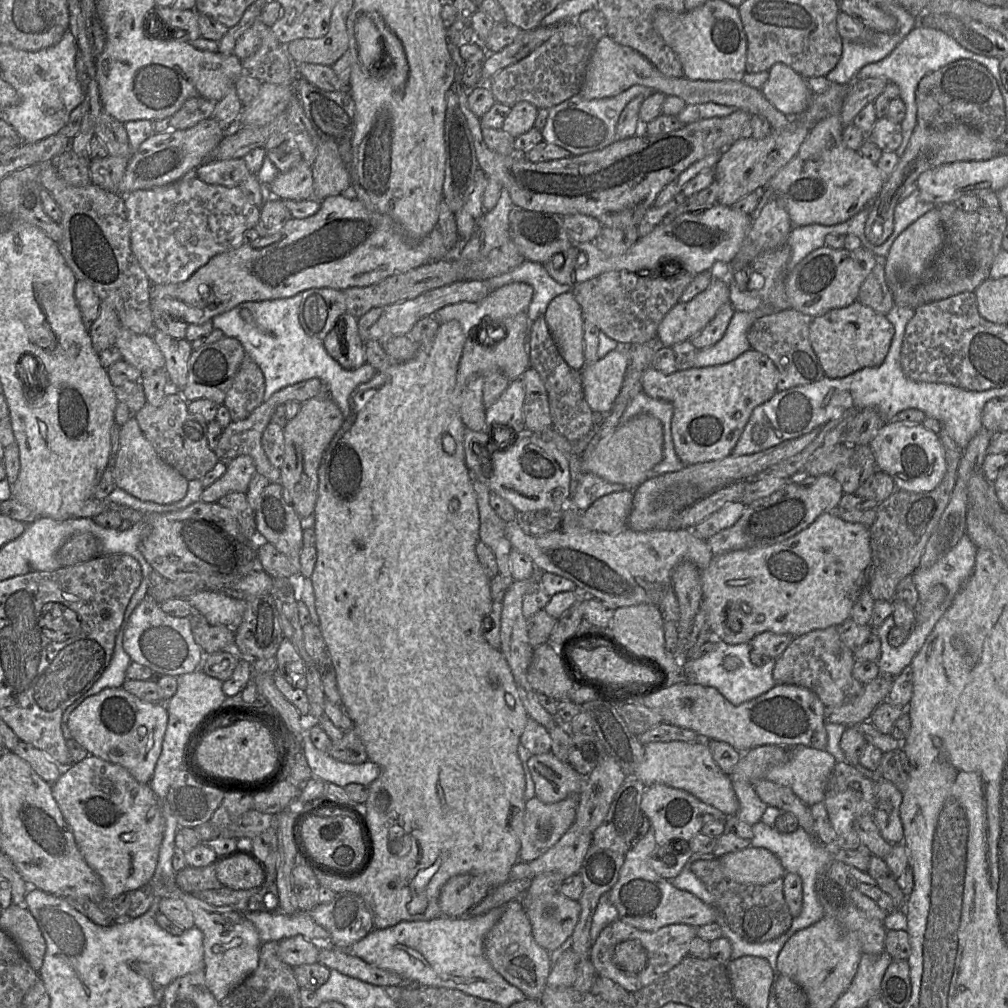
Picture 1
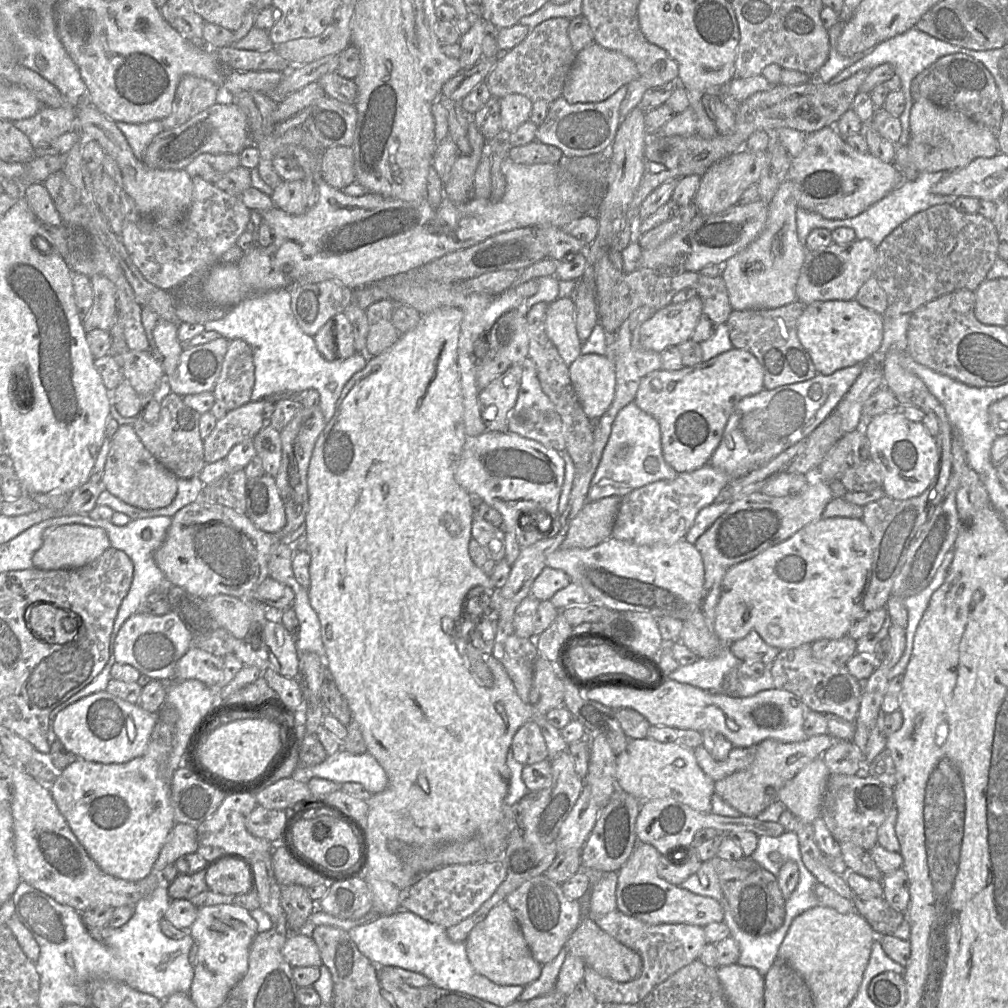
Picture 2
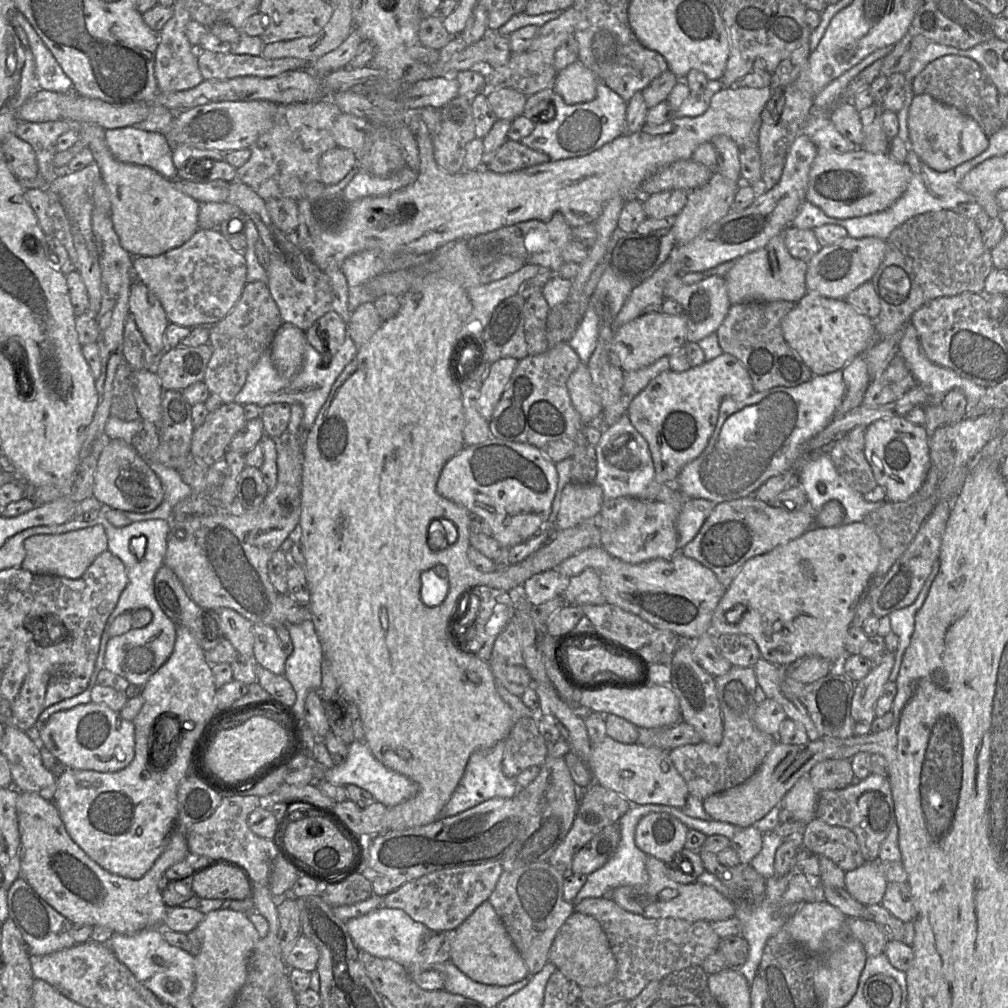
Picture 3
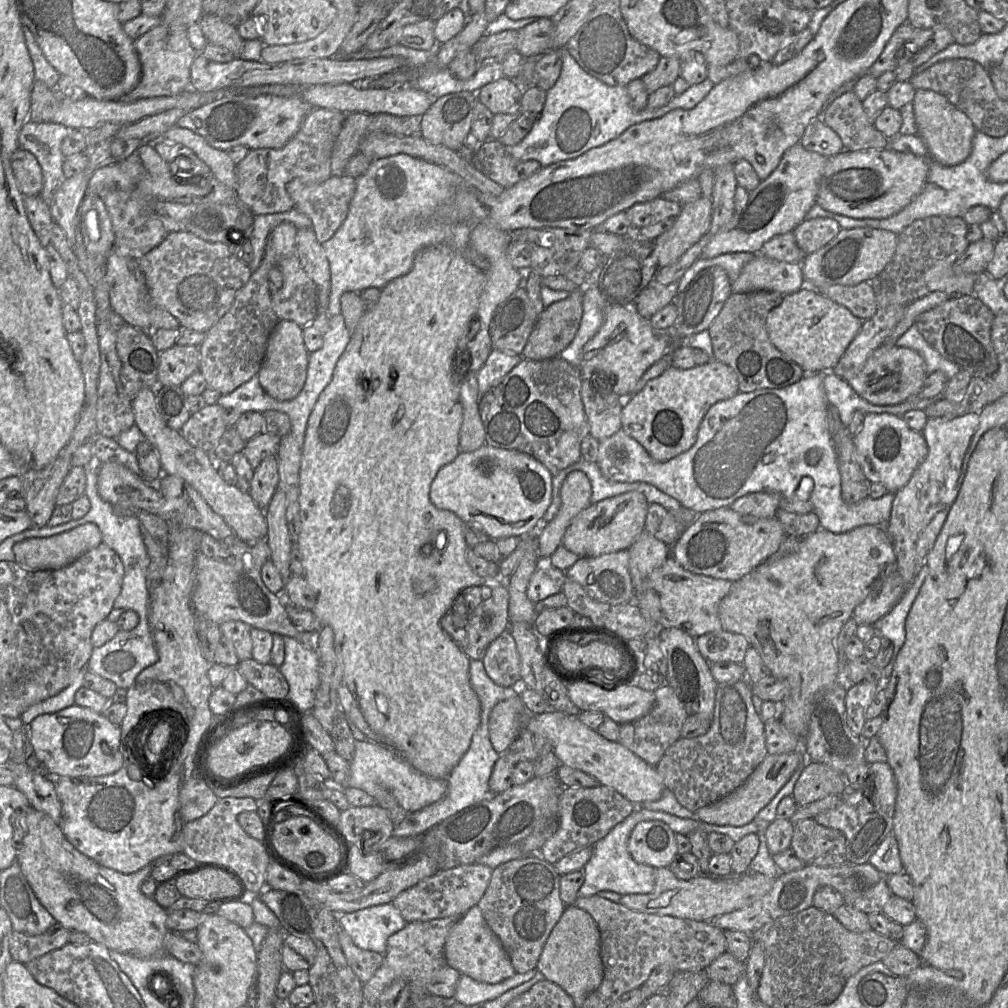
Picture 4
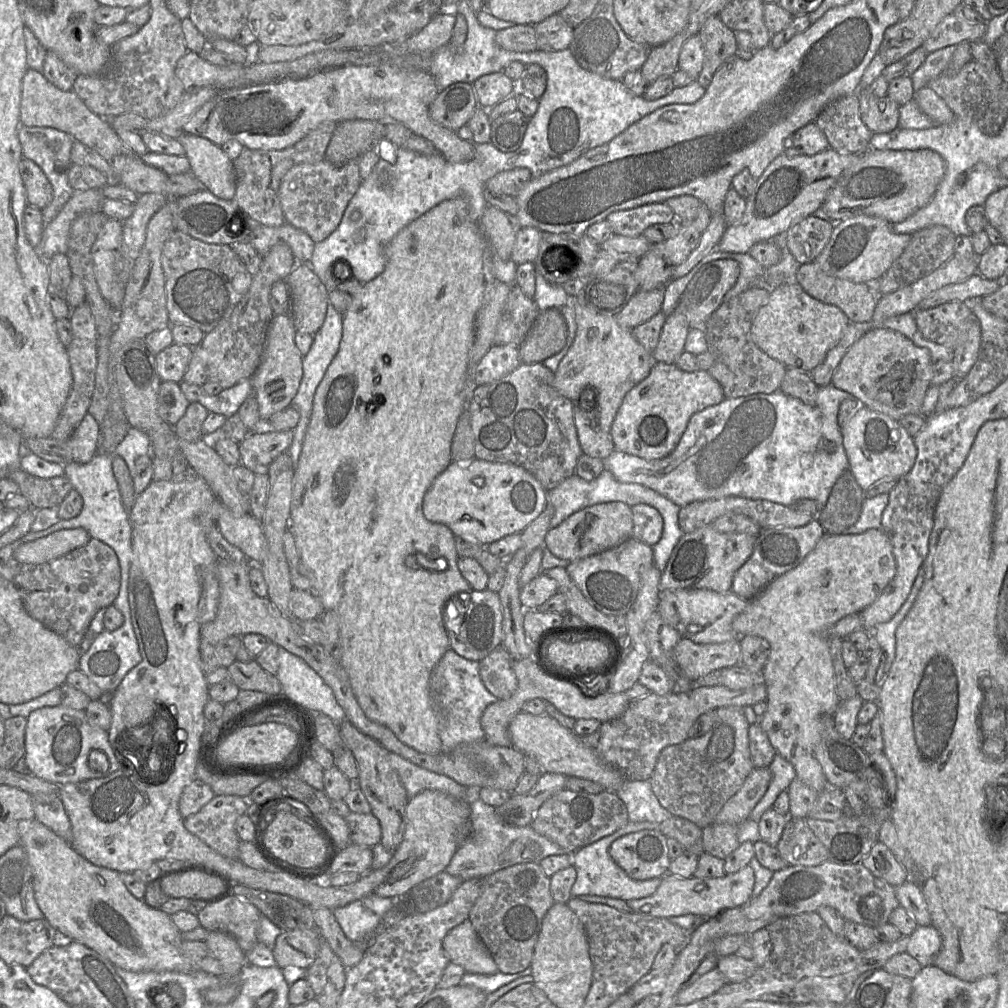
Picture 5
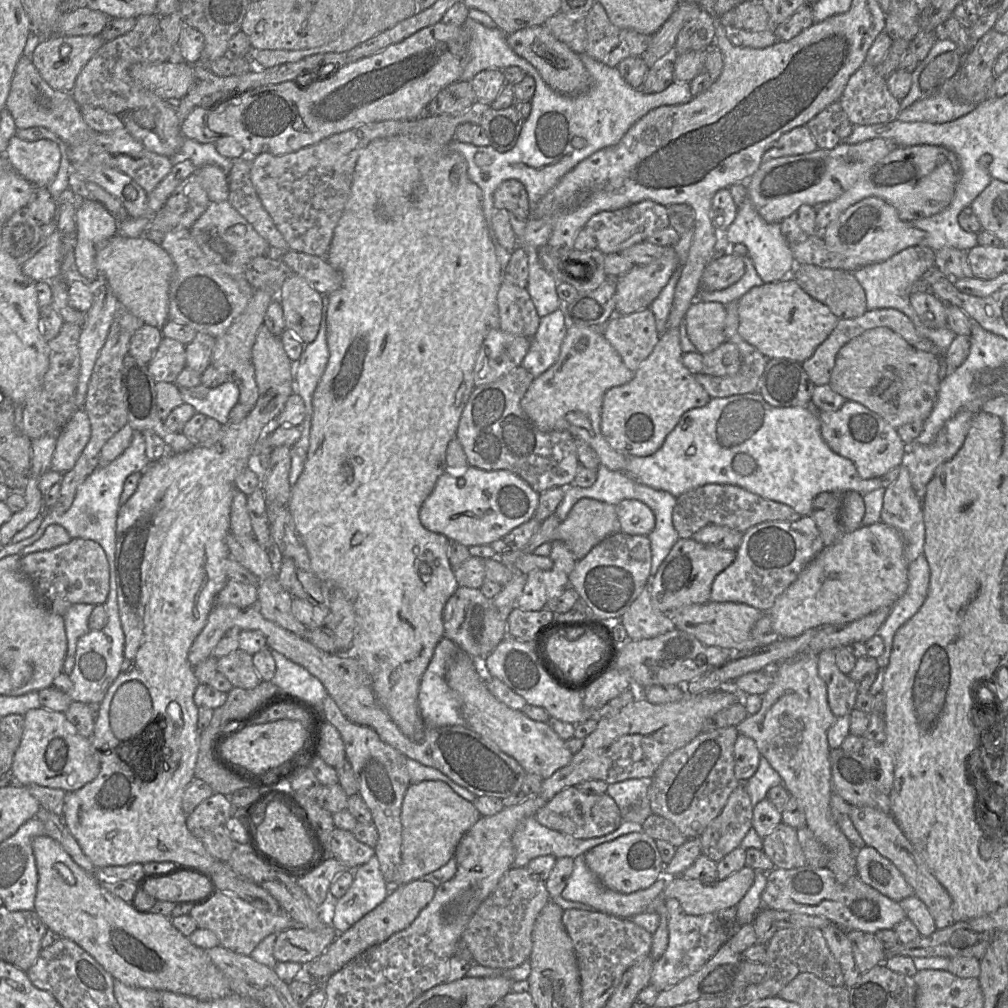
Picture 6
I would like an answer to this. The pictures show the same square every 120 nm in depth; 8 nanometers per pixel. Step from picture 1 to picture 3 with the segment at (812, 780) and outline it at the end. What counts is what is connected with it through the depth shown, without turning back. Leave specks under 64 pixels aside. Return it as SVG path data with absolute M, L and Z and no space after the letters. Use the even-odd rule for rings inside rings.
M807 773L782 798L781 809L788 809L795 820L807 824L815 818L818 795Z

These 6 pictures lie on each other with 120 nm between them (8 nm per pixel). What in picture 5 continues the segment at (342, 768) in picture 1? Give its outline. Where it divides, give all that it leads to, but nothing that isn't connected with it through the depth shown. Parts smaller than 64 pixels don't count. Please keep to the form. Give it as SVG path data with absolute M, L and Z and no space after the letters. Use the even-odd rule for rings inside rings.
M388 752L388 760L397 771L408 800L422 791L437 790L464 801L467 787L452 778L421 768L393 752Z

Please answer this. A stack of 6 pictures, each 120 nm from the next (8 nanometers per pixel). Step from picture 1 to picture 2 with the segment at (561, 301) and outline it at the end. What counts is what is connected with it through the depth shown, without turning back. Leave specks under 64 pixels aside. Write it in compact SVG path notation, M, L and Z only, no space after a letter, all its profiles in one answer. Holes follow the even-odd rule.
M571 297L557 298L548 304L546 311L546 335L567 366L581 355L582 341L577 335L575 314L575 304Z

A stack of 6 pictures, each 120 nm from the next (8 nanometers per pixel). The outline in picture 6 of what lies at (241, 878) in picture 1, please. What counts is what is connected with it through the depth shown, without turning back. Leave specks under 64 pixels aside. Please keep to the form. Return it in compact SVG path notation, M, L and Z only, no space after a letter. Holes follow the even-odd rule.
M180 872L171 876L153 878L142 884L142 889L157 901L174 903L205 898L212 891L212 883L190 872Z

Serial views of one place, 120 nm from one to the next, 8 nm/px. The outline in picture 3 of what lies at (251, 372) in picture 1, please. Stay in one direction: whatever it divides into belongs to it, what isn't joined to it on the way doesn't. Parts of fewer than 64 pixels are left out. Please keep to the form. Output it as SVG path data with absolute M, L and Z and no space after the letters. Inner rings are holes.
M246 283L239 300L219 322L208 328L212 356L203 382L210 394L218 395L223 403L232 403L243 388L250 370L262 354L269 350L274 336L282 325L279 308L266 283Z

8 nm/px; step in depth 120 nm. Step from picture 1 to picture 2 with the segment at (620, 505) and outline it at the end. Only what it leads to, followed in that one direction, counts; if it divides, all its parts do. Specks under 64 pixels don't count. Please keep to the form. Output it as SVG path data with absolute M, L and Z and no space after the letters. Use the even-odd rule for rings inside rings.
M622 497L587 501L571 522L560 549L591 548L611 537Z

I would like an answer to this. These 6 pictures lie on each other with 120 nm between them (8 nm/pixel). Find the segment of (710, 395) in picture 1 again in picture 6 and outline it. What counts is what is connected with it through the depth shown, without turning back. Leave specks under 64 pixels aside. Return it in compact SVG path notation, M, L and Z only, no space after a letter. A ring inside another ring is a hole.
M666 329L651 354L634 372L633 378L621 386L607 390L602 403L600 429L612 448L628 455L649 456L662 446L686 411L704 406L711 400L707 391L695 379L695 374L683 365L682 355L679 329ZM583 498L560 522L554 531L553 541L562 542L578 561L605 538L620 531L615 505Z

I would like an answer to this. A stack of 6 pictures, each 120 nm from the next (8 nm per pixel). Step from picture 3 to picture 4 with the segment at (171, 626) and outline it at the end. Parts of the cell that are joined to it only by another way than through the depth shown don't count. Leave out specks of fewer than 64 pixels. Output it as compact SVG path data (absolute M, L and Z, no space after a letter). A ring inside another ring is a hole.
M139 620L137 626L129 631L119 631L110 641L94 648L87 663L87 671L112 681L118 688L128 689L138 674L158 660L158 653L149 630L147 620Z

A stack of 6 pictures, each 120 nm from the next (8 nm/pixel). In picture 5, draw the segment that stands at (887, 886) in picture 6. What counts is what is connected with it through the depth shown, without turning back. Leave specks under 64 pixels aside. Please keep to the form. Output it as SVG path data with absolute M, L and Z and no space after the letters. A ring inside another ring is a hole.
M877 841L861 863L877 878L897 887L908 880L907 873L890 849Z

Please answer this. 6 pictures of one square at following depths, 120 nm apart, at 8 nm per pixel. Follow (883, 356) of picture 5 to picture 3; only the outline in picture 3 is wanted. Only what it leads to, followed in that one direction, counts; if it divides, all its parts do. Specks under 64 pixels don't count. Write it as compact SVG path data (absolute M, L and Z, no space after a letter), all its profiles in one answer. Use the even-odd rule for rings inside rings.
M898 354L889 363L880 377L869 383L862 404L877 408L896 401L917 383L904 358Z

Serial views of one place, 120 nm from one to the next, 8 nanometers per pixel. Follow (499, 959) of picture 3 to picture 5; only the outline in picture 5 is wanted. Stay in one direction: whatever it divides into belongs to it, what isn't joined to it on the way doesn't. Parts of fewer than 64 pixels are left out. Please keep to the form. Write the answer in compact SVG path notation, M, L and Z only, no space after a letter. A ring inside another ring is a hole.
M468 918L447 933L442 947L449 961L462 966L466 972L485 975L498 972L491 953Z

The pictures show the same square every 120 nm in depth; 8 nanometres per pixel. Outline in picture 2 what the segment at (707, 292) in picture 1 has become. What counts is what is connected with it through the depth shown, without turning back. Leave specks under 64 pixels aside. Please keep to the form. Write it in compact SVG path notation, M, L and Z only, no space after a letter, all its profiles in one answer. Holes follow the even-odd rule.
M696 296L689 301L671 303L657 310L640 327L641 347L660 353L670 346L678 346L691 339L702 309L703 302Z

